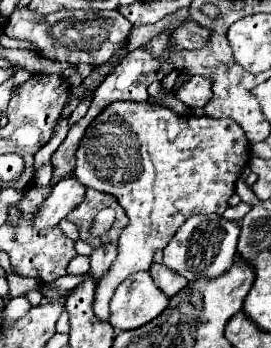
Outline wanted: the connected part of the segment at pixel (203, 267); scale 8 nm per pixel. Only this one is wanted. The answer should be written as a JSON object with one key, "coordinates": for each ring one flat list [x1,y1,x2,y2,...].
{"coordinates":[[221,214,191,216,163,248,163,264,185,276,189,282,199,278,219,278,233,266,235,246,239,238,239,222,227,220]]}

